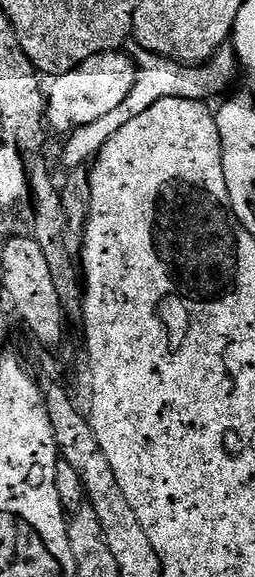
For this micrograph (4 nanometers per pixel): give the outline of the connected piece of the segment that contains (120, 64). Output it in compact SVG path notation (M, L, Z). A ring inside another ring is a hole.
M112 52L109 54L98 54L73 68L64 74L54 75L55 82L46 91L47 117L46 125L52 131L56 130L60 136L66 136L76 126L88 126L93 120L101 120L101 116L113 112L125 96L133 90L135 83L136 65L130 57L127 58L123 52Z

